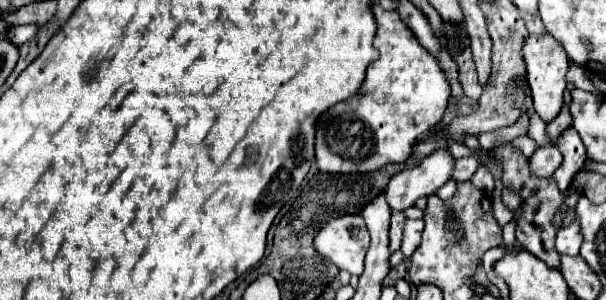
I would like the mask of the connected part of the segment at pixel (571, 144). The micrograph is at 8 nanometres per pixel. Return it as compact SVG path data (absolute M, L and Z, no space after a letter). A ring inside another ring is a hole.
M569 126L567 130L561 132L561 136L557 138L557 148L561 150L563 154L563 162L561 166L555 170L555 180L557 180L557 186L561 192L565 192L571 184L571 178L575 172L581 170L581 166L585 164L585 146L583 146L583 140L581 136L577 134L577 130L573 126Z

